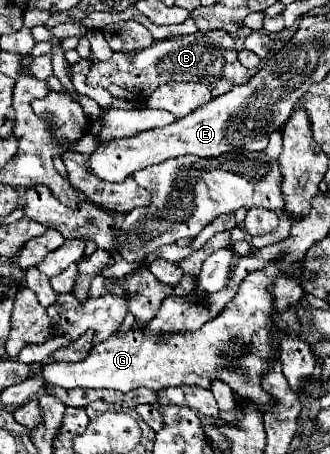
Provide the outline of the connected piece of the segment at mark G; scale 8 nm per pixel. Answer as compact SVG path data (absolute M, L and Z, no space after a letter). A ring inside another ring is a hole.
M269 262L261 272L251 272L243 280L237 298L233 298L215 320L207 322L207 326L201 326L199 330L147 334L143 326L135 324L127 334L113 334L99 342L83 362L55 362L43 366L43 378L47 384L61 388L109 388L117 392L131 392L141 386L163 390L185 384L209 388L211 380L223 380L235 394L243 400L255 402L259 410L265 412L271 404L271 396L261 388L261 376L267 372L277 350L271 342L277 340L281 332L293 336L301 332L299 318L293 310L285 310L277 322L271 320L273 296L269 294L269 288L279 276L283 276L283 270L279 270L275 262Z

